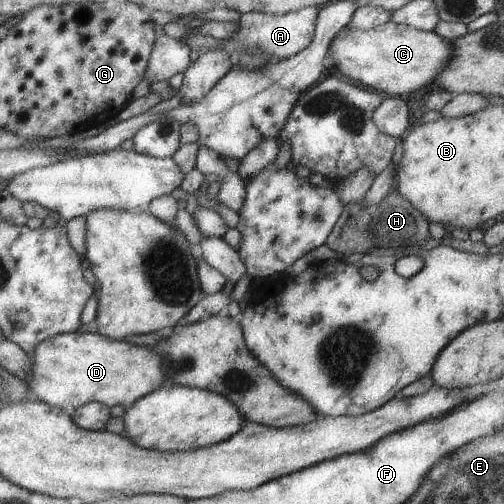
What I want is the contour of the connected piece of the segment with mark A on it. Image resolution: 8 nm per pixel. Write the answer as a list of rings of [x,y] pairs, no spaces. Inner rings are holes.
[[[309,6],[296,12],[289,12],[280,16],[270,16],[270,14],[242,14],[238,22],[238,32],[228,40],[216,40],[211,36],[204,36],[198,32],[188,32],[184,42],[196,50],[200,55],[210,52],[210,50],[224,50],[228,56],[235,58],[237,52],[248,52],[248,50],[264,50],[264,56],[268,56],[268,60],[276,61],[296,56],[298,52],[302,52],[307,46],[312,44],[315,35],[315,22],[318,16],[318,8]]]

